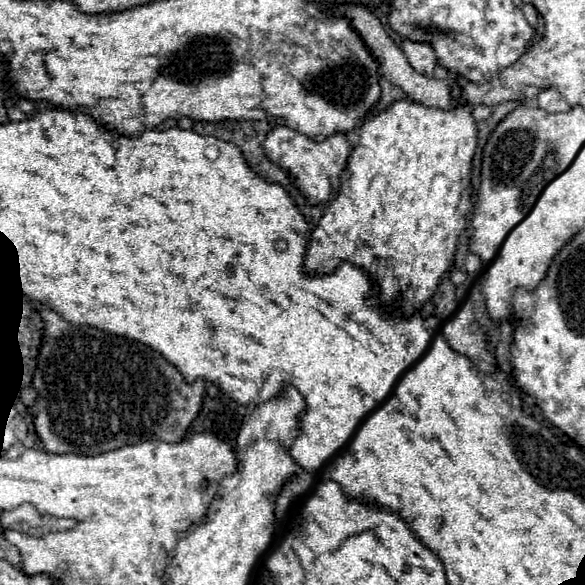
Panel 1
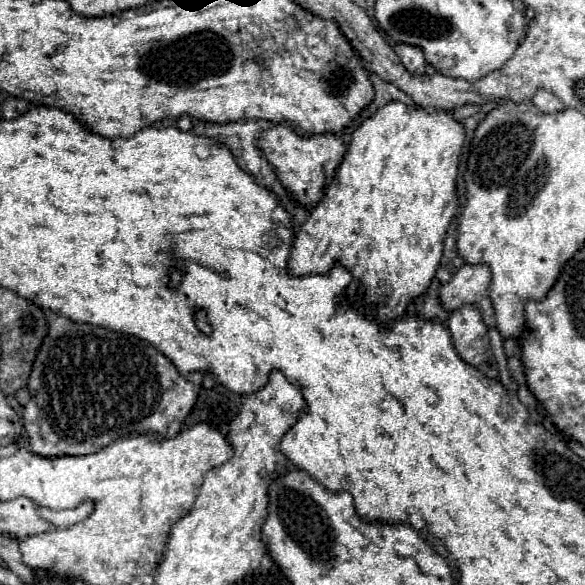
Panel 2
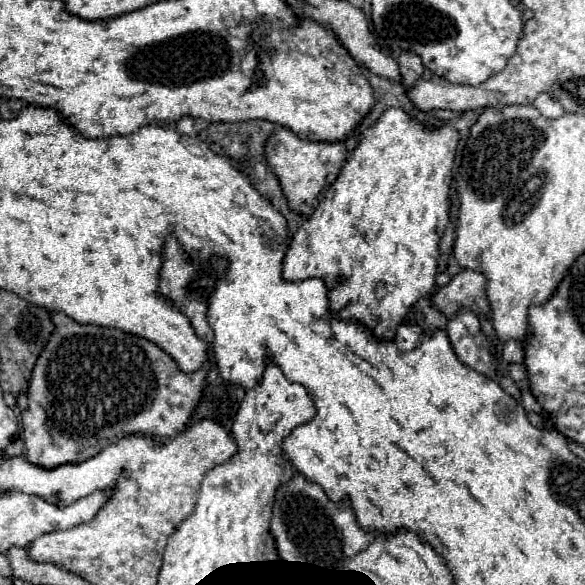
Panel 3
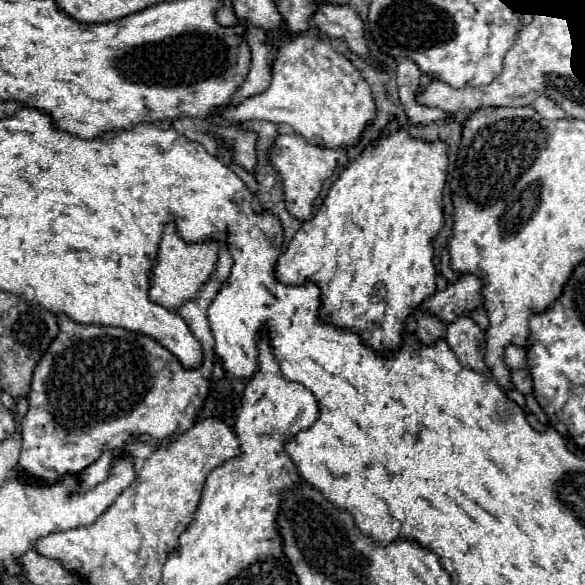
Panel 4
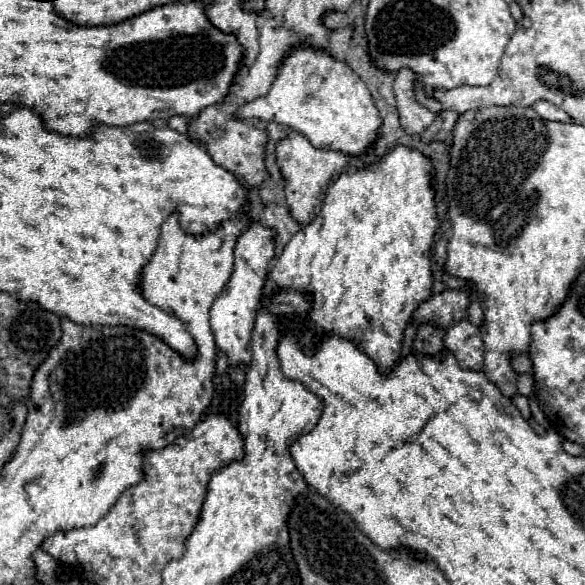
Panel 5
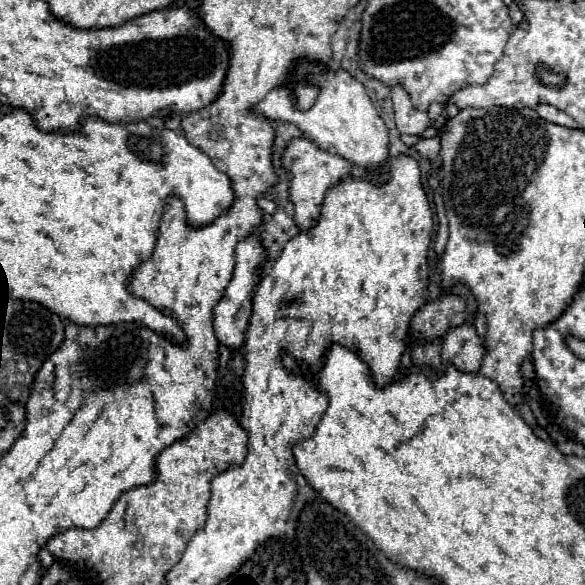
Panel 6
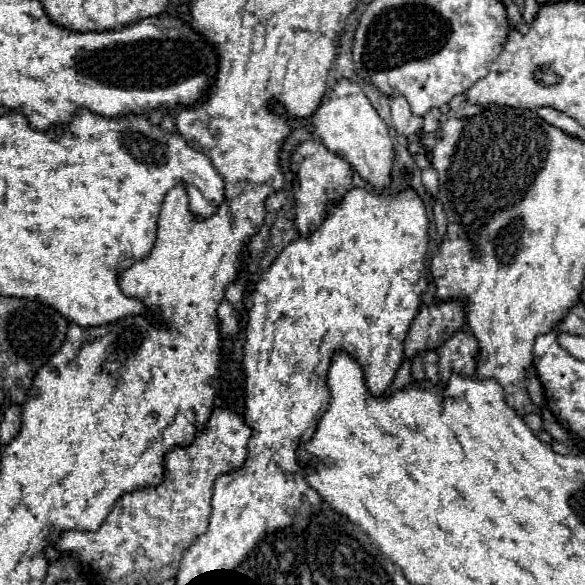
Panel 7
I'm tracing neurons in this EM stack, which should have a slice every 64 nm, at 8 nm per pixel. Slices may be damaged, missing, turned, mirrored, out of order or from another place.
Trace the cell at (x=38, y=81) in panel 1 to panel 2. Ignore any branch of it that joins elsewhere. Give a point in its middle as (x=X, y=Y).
(x=236, y=49)

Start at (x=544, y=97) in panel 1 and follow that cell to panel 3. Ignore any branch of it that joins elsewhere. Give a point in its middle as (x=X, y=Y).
(x=550, y=108)

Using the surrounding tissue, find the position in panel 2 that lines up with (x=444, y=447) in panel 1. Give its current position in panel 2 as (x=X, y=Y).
(x=455, y=455)

